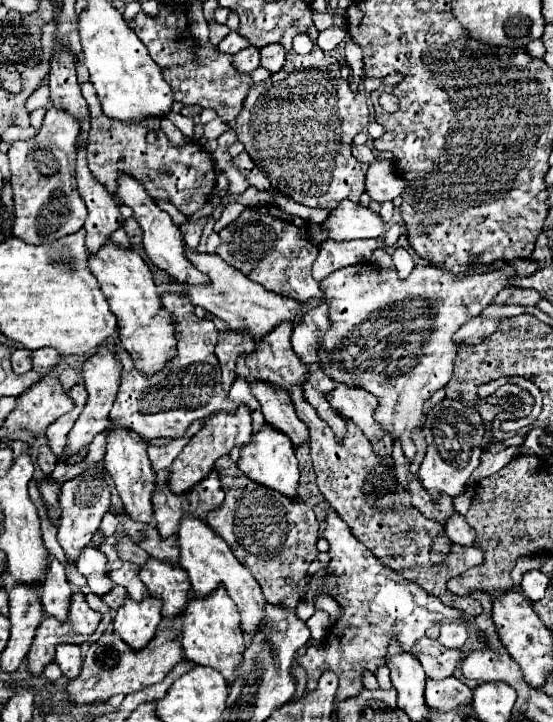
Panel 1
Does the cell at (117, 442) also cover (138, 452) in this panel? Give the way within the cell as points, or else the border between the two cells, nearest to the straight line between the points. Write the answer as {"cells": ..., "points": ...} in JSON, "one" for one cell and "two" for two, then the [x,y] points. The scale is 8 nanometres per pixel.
{"cells":"one","points":[[119,435]]}

